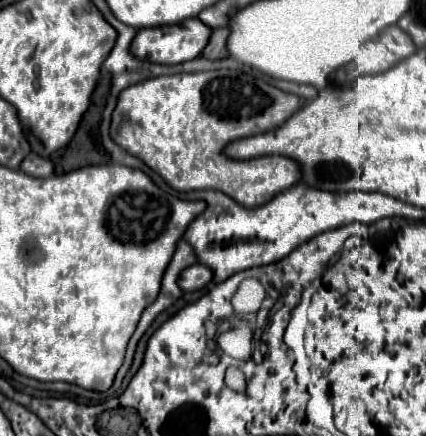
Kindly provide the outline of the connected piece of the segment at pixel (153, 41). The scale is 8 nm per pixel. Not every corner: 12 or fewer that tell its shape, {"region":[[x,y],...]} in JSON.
{"region":[[198,17],[148,27],[138,59],[176,65],[200,57],[212,29]]}

